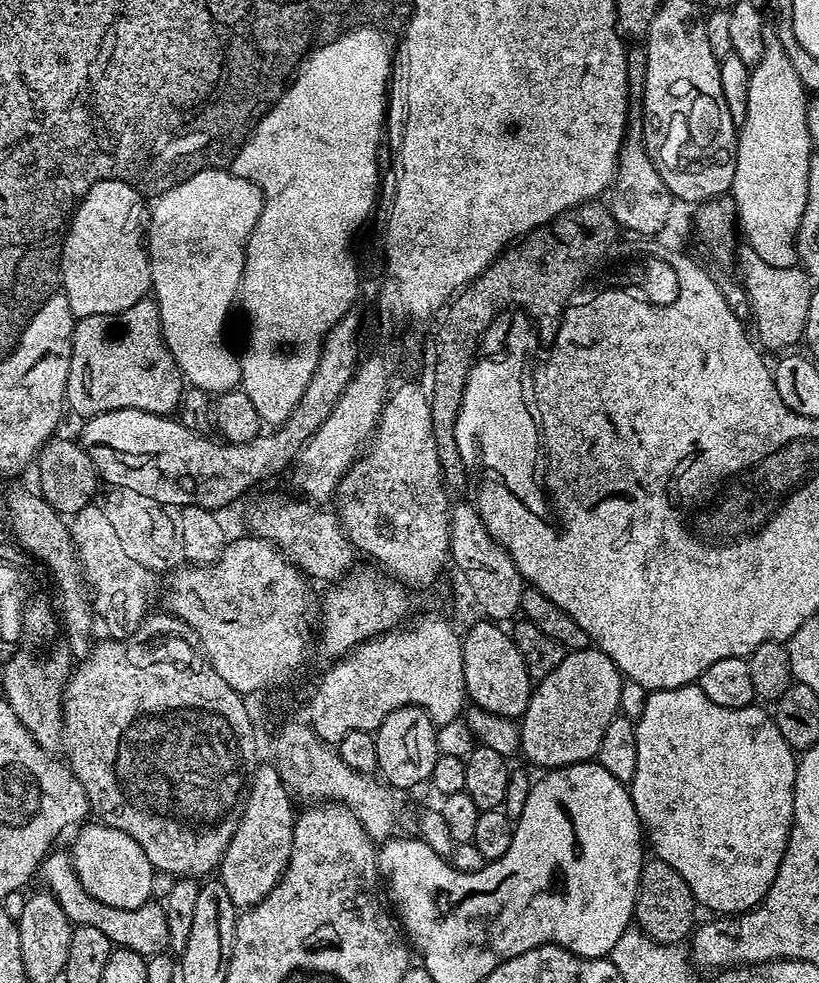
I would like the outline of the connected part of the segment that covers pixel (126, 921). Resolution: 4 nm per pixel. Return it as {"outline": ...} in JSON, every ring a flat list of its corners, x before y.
{"outline":[[67,851,49,852,40,865,38,876,39,879,44,879,43,887,51,892,58,906,66,910,66,918,73,926,94,926,94,930,102,930,102,934,110,938,113,946,134,950,145,958,163,953,168,948,166,914,159,903,149,902,134,910,118,910,118,906,106,906,106,902,98,902,98,898,92,898,86,892,86,886,82,886,72,864,72,857]]}

